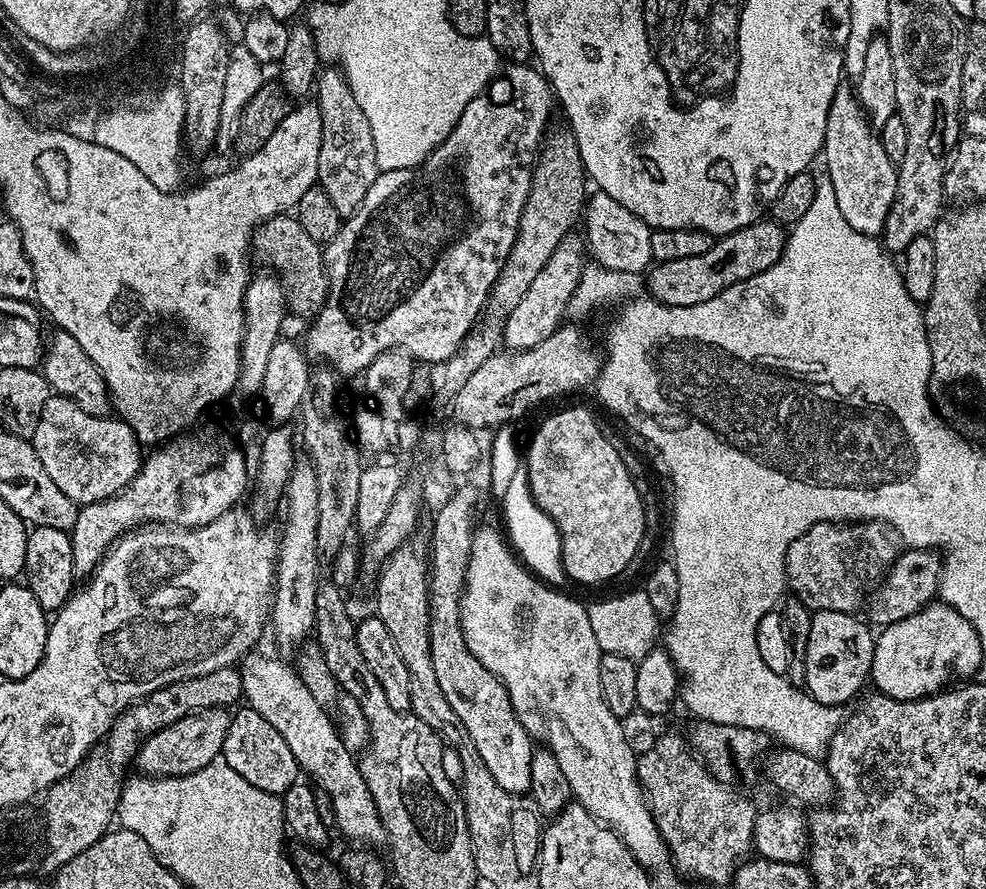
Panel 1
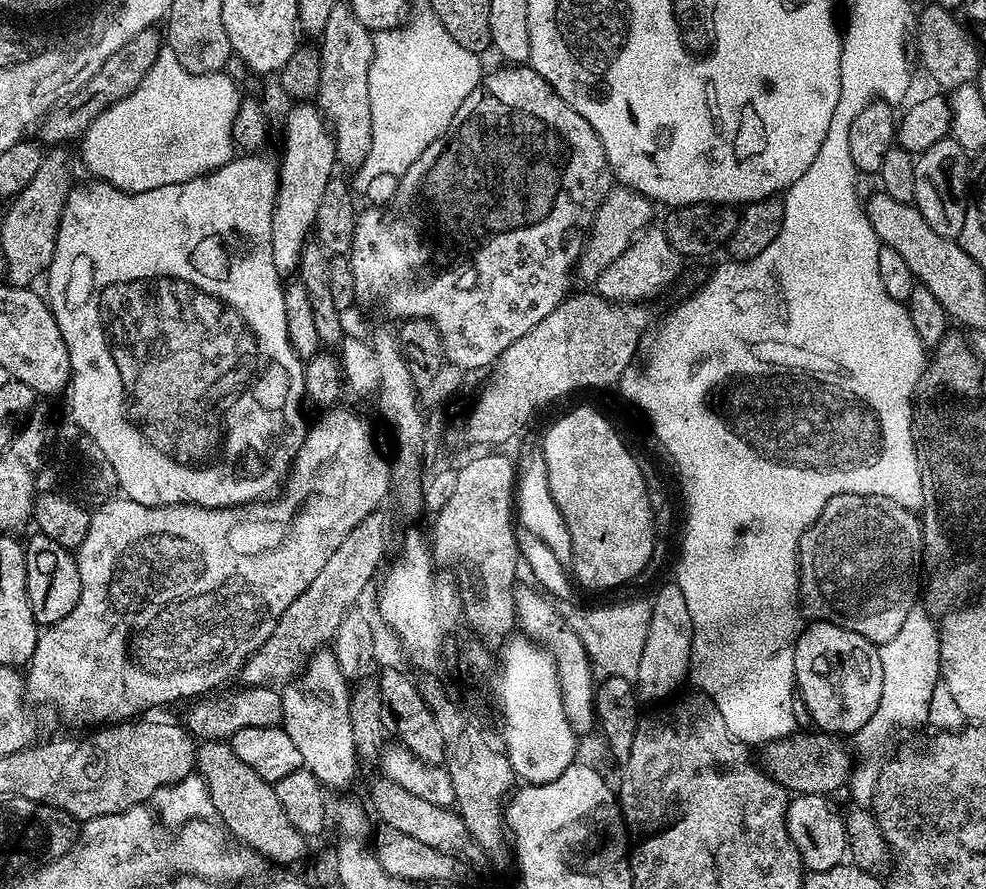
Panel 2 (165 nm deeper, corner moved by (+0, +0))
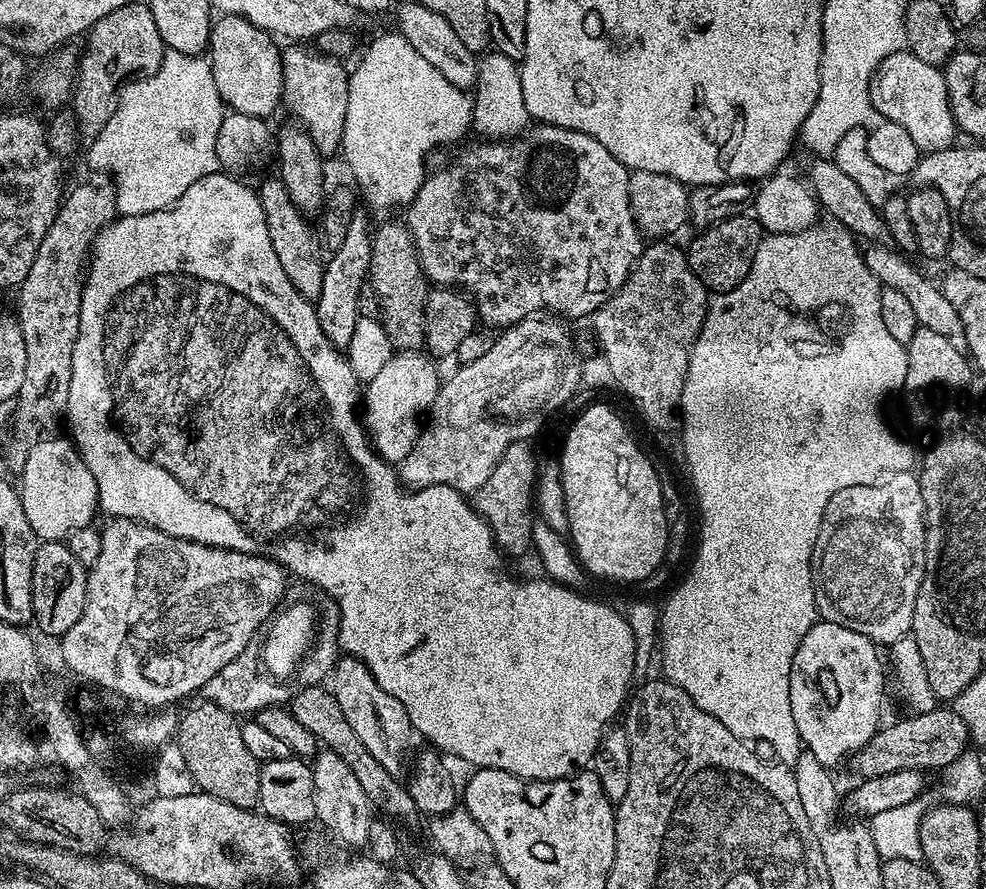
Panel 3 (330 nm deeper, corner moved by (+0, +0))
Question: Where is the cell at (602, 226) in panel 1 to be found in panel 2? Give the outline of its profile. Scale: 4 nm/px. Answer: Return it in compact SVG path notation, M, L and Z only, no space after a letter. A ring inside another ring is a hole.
M652 226L640 232L627 250L618 255L610 266L601 271L594 283L594 291L616 304L638 304L651 302L659 292L664 292L680 276L682 257L659 227Z

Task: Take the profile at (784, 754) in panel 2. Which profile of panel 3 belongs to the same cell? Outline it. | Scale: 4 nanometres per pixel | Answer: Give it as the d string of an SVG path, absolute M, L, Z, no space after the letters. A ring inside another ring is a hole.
M937 706L928 713L908 714L905 720L885 723L876 729L866 746L854 757L856 768L863 779L869 780L882 774L894 774L894 770L918 770L935 773L948 766L970 748L966 722L951 707Z

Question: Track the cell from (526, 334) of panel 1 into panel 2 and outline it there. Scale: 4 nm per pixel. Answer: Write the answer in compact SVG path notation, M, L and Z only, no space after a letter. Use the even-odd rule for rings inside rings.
M621 184L615 185L595 212L595 220L586 234L584 249L580 252L576 267L577 277L581 277L588 284L595 283L601 271L610 266L618 255L627 250L640 232L653 223L654 210L656 208L653 201L646 199L640 192Z

